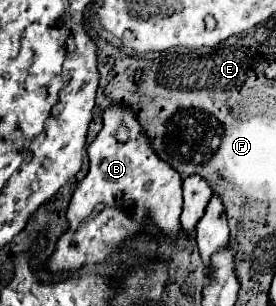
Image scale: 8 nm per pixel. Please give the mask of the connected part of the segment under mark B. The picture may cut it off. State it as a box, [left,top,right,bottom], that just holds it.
[47,103,183,271]

